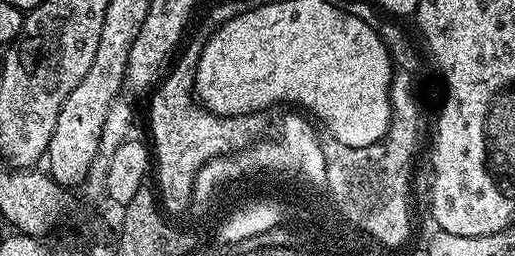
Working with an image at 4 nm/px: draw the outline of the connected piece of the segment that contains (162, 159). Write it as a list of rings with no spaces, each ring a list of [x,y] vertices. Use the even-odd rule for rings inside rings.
[[[185,47],[189,53],[182,48],[171,65],[177,73],[169,69],[152,90],[153,98],[149,101],[149,133],[153,136],[151,153],[155,158],[155,178],[164,186],[165,201],[174,215],[185,203],[193,172],[201,161],[213,153],[230,149],[236,138],[250,135],[259,122],[256,116],[247,113],[238,117],[220,117],[201,108],[193,91],[193,76],[199,56],[197,49]]]

